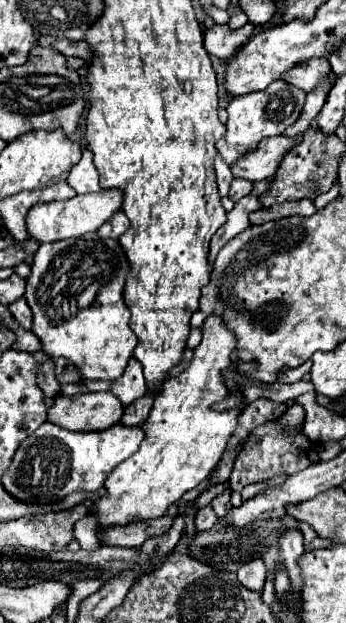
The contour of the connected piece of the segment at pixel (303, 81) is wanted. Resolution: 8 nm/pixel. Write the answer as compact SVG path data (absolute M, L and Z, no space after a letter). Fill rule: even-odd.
M325 57L319 59L307 59L305 63L297 63L295 67L291 67L289 71L283 73L283 81L303 89L303 91L311 91L313 87L317 87L329 73L329 61Z

